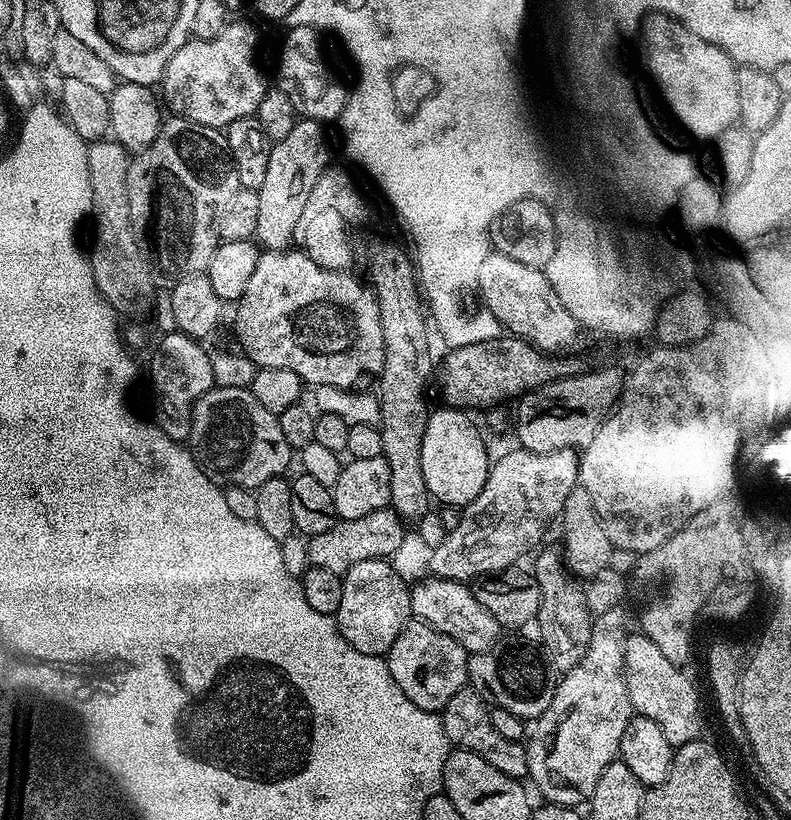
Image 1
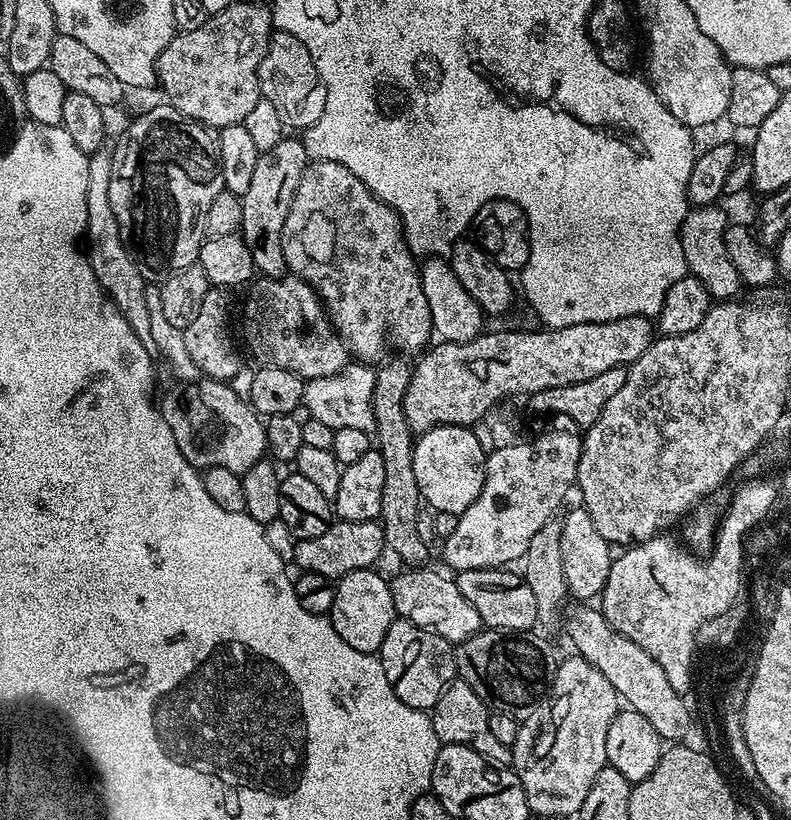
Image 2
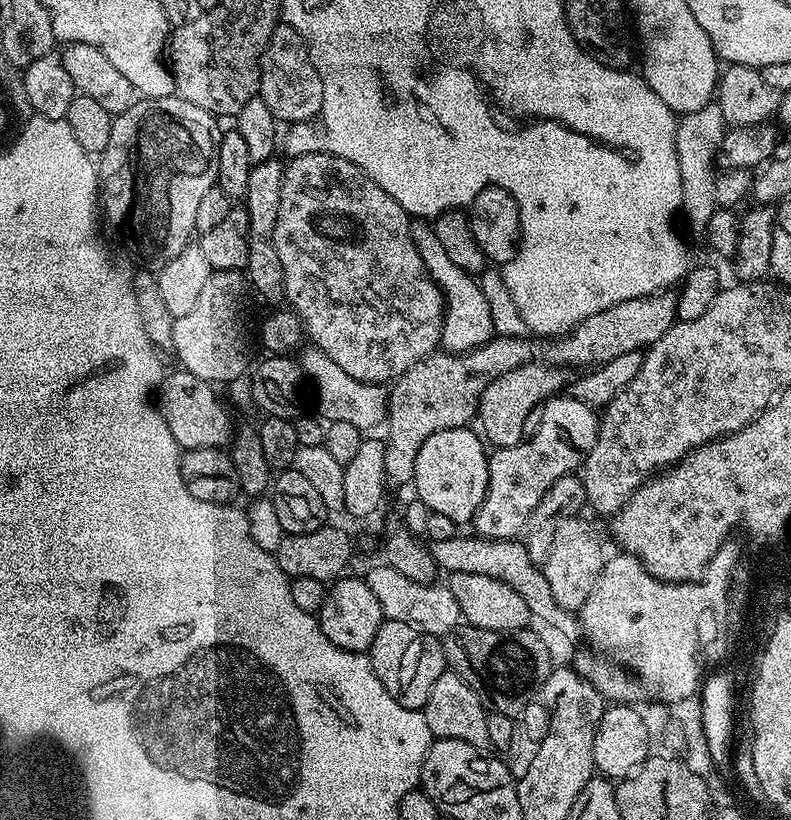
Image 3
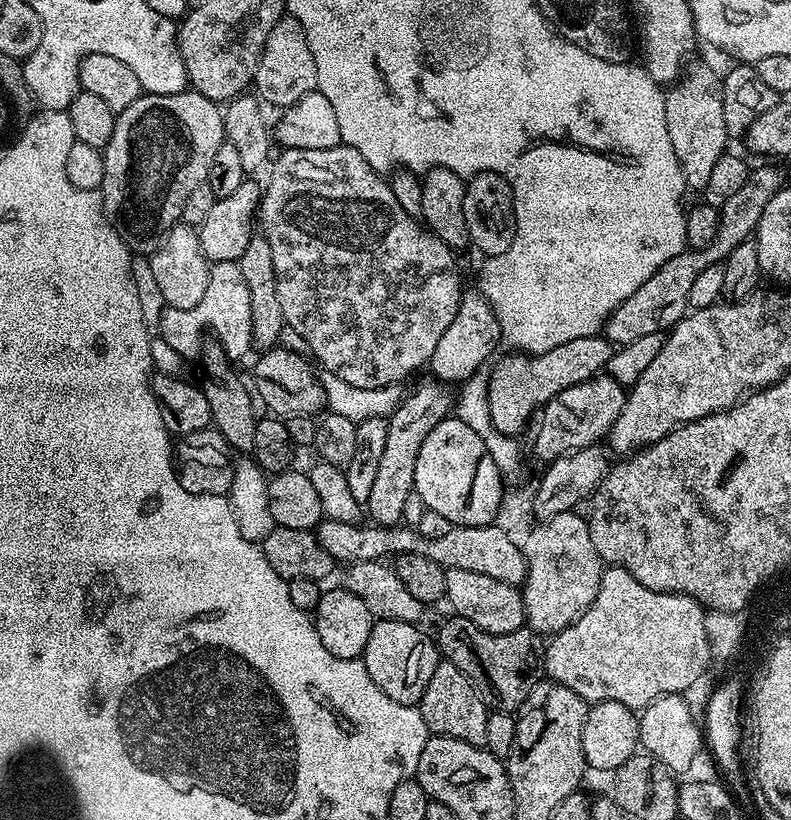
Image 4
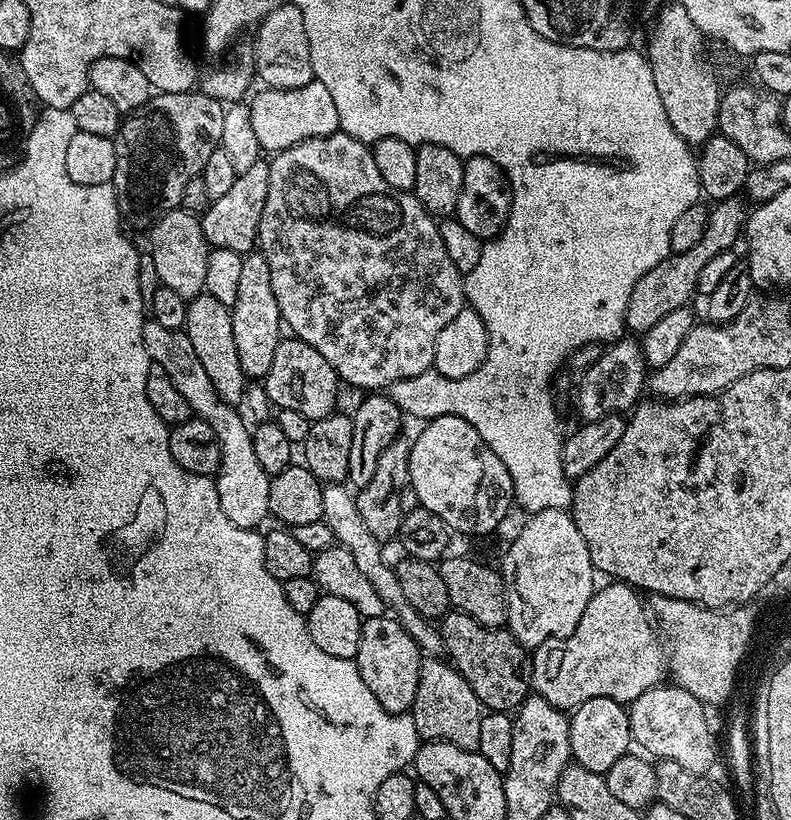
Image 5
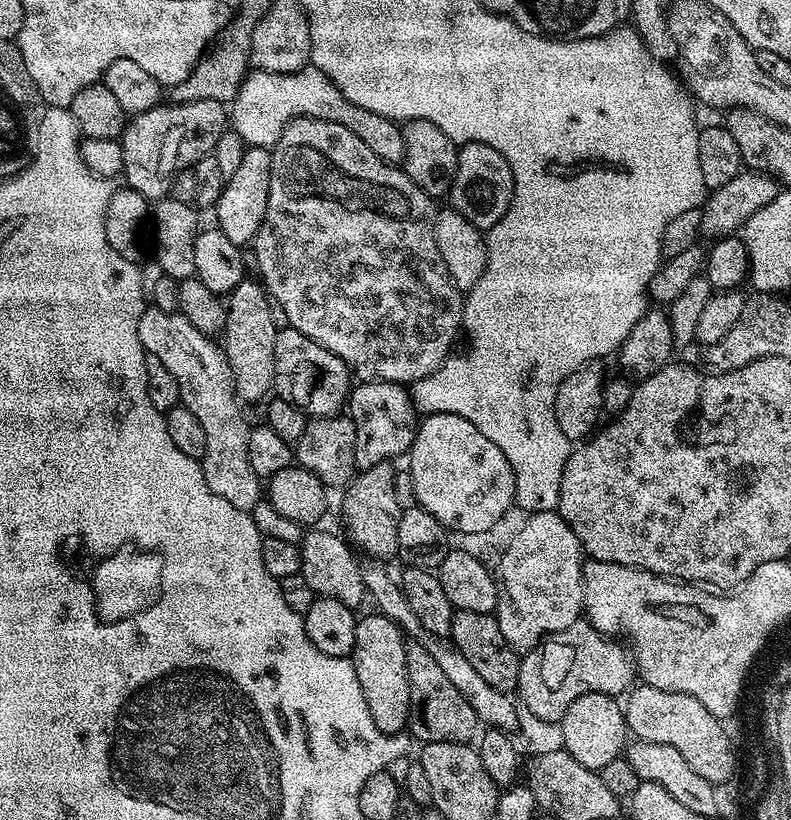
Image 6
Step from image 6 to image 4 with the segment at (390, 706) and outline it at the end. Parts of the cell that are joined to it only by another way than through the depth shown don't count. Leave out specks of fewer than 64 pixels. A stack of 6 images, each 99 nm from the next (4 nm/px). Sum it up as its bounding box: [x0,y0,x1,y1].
[362,619,442,705]

